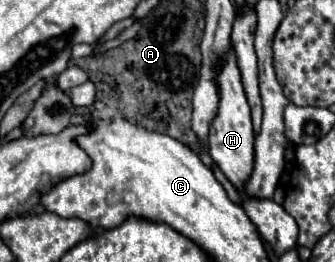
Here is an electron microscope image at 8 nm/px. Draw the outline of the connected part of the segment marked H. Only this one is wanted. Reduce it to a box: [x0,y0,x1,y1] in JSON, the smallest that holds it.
[210,51,254,191]

